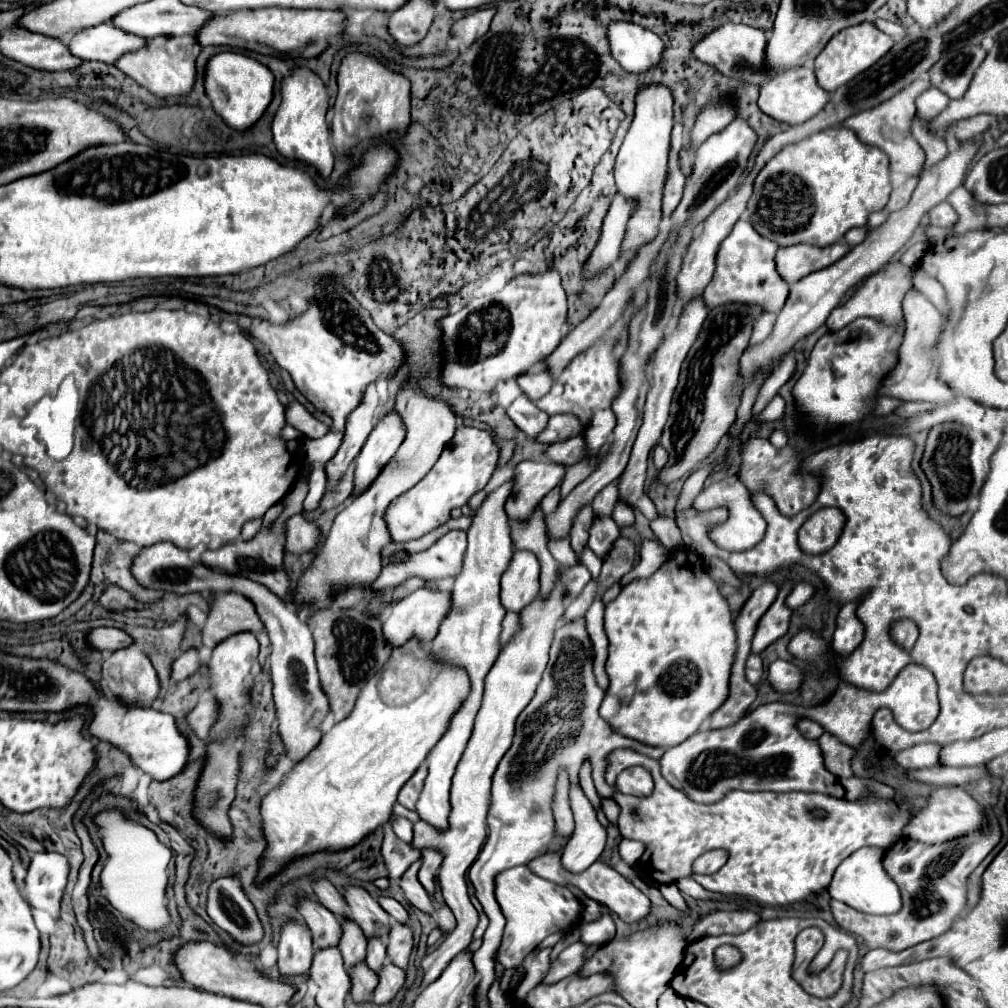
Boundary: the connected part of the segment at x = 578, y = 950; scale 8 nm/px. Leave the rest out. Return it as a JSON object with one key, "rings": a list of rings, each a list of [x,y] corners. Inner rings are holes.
{"rings":[[[575,942],[575,944],[569,944],[561,954],[559,958],[551,964],[551,970],[547,972],[547,976],[543,978],[543,984],[551,986],[551,984],[557,984],[561,982],[563,978],[575,974],[581,964],[583,964],[583,952],[585,952],[585,944],[581,942]]]}

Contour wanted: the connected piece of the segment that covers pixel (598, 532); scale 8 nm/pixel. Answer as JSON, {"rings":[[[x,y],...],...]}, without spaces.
{"rings":[[[593,516],[587,544],[599,558],[609,552],[609,548],[617,536],[619,536],[619,528],[611,516]]]}

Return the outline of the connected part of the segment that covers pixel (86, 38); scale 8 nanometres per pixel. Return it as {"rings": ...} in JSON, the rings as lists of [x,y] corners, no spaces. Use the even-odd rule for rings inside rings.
{"rings":[[[109,22],[81,30],[69,44],[71,54],[105,64],[113,64],[123,52],[135,52],[135,48],[143,48],[143,38],[131,32],[119,32],[119,28],[111,28]]]}

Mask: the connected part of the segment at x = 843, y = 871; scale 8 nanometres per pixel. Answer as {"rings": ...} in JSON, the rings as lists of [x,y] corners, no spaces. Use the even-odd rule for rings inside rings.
{"rings":[[[861,848],[855,854],[851,854],[847,860],[843,860],[843,864],[837,868],[829,884],[831,898],[865,914],[879,914],[879,916],[895,914],[901,908],[901,894],[897,884],[885,874],[881,860],[883,854],[879,848]]]}

